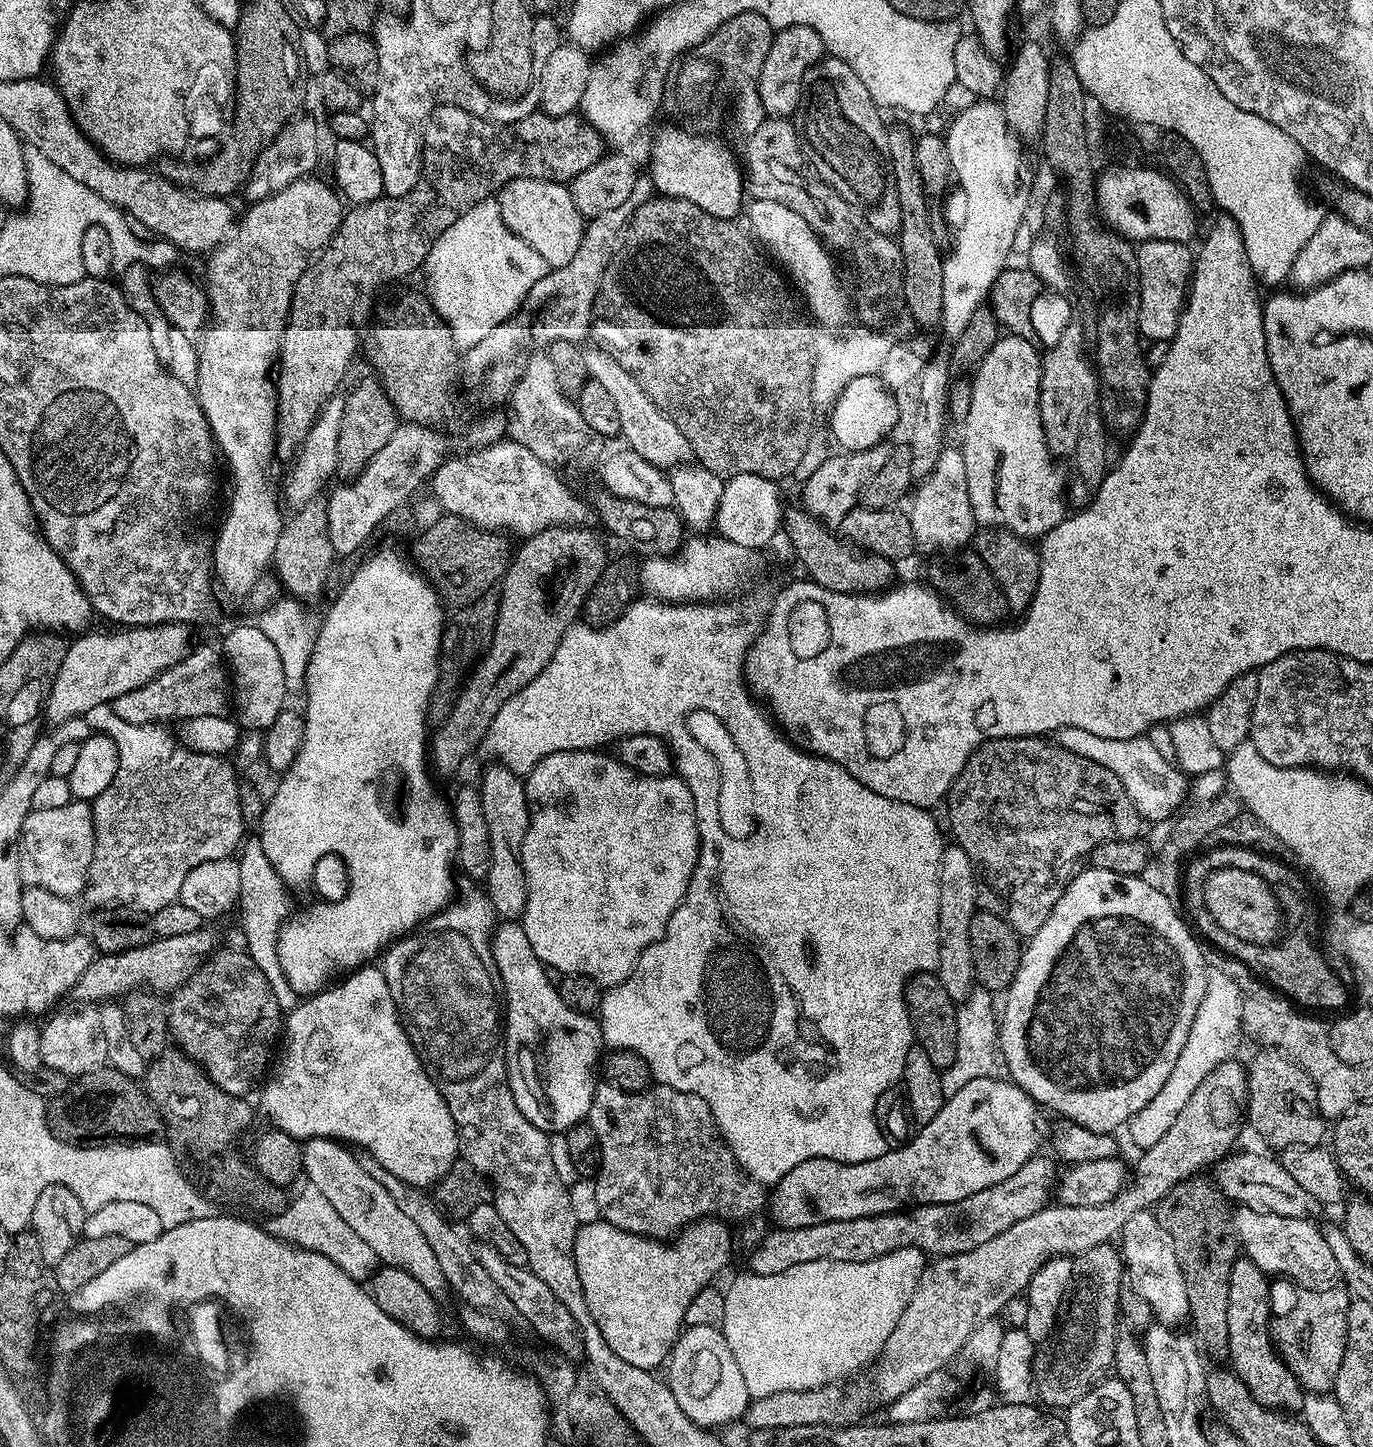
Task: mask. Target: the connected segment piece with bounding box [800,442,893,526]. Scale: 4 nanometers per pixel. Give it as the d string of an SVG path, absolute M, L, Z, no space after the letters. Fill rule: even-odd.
M883 442L861 452L844 450L839 453L841 456L832 456L829 460L822 461L804 480L804 489L800 492L804 498L802 501L804 511L810 513L821 524L839 526L842 518L846 518L850 510L858 507L860 493L870 482L870 478L874 478L874 474L878 474L878 470L886 466L892 449L891 443Z

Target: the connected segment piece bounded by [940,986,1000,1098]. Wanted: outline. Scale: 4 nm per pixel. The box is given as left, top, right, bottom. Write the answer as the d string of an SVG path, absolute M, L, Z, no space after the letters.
M973 987L970 995L959 1001L956 1010L958 1022L958 1050L954 1054L954 1062L940 1073L942 1094L944 1097L958 1094L966 1082L974 1082L974 1078L993 1075L995 1064L998 1064L998 1041L1000 1025L998 1023L998 1004L993 993L986 988Z

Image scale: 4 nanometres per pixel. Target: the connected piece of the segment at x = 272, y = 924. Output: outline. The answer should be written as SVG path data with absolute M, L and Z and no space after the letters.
M252 836L252 839L249 837L241 845L236 861L241 879L237 900L238 913L240 912L238 922L243 930L243 943L246 945L246 951L258 966L260 973L264 975L264 979L267 980L269 988L272 989L272 995L276 997L277 1004L291 1005L294 993L278 962L278 950L276 949L280 931L292 914L292 909L290 910L292 902L288 896L289 889L274 870L274 866L270 864L258 836Z

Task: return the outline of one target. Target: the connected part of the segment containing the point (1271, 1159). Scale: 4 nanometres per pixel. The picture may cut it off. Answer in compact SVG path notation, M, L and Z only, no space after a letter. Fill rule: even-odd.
M1238 1152L1224 1156L1215 1165L1214 1183L1225 1198L1233 1205L1250 1210L1258 1210L1262 1214L1278 1214L1286 1218L1303 1220L1311 1217L1314 1202L1290 1174L1280 1164L1275 1155L1263 1156L1260 1152Z

